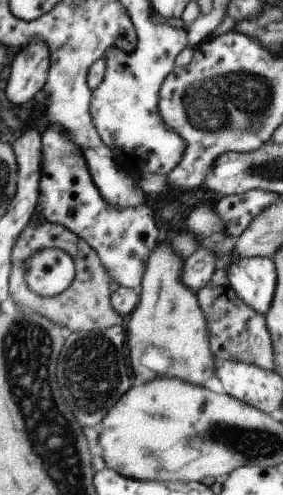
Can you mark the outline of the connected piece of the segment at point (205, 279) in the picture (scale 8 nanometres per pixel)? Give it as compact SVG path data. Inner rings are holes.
M208 247L197 248L184 266L183 283L192 291L198 291L202 286L207 285L213 277L217 267L216 253L208 251Z

